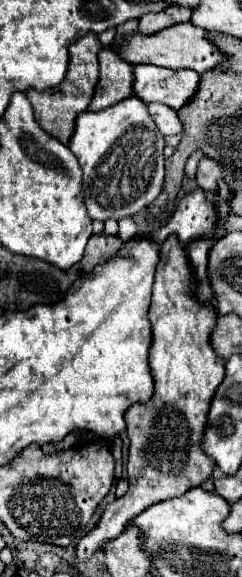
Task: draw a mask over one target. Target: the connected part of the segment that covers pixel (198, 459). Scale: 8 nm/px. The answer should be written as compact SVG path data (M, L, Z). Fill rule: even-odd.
M169 236L159 252L161 260L155 272L153 304L149 310L153 326L149 360L155 376L155 394L147 404L133 404L125 414L127 436L131 442L127 462L129 492L107 504L97 528L79 540L75 552L79 560L91 558L97 548L117 538L125 530L125 524L139 516L147 506L177 498L187 490L201 486L215 470L215 462L203 454L201 444L211 398L225 378L225 360L211 348L211 332L215 328L217 312L195 298L195 278L191 266L187 266L189 262L183 244L175 236Z

